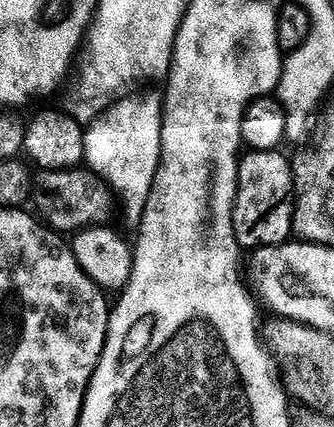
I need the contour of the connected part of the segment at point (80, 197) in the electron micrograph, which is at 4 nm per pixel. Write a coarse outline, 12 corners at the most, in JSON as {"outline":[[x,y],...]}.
{"outline":[[86,166],[40,170],[34,210],[52,229],[103,225],[113,192]]}

